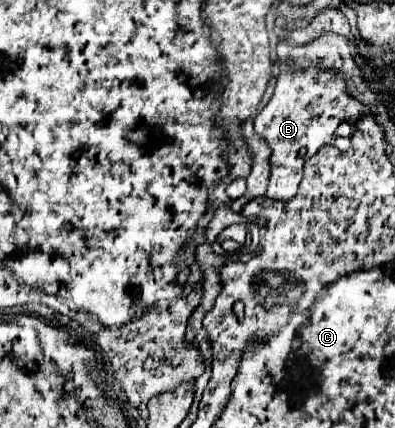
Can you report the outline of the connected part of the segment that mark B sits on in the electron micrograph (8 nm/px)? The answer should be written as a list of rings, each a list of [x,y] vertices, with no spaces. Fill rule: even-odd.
[[[280,63],[280,77],[274,95],[254,119],[254,131],[262,139],[266,139],[272,149],[272,157],[270,157],[272,177],[266,193],[268,197],[282,201],[292,199],[302,181],[304,161],[312,157],[322,145],[334,145],[340,151],[347,149],[346,143],[341,144],[334,137],[336,127],[342,121],[354,123],[362,115],[369,114],[370,109],[366,109],[360,101],[352,99],[344,89],[346,83],[340,73],[320,71],[318,67],[310,67],[310,69],[298,67],[294,73],[290,73],[288,67]]]

